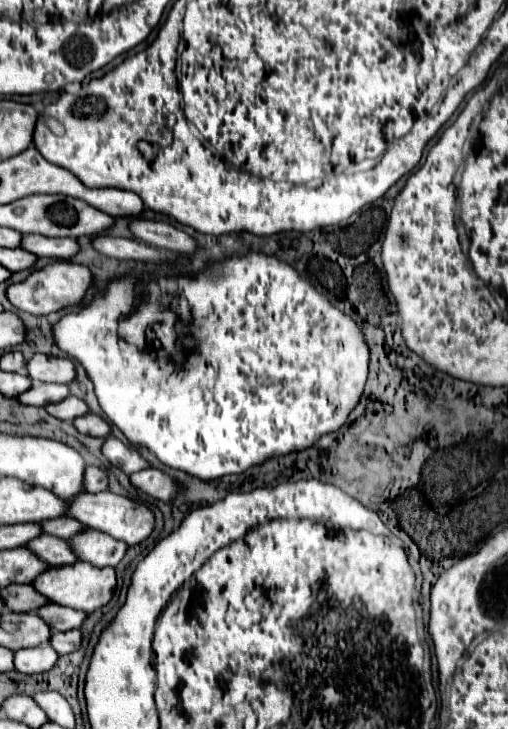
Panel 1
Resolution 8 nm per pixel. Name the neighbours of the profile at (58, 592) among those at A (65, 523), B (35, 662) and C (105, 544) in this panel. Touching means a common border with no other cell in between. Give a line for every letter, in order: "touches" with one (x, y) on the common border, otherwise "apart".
A: apart
B: apart
C: touches (97, 565)

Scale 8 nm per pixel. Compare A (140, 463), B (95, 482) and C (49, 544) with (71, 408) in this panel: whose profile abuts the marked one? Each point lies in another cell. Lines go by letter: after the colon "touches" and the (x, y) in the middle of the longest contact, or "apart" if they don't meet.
A: apart
B: apart
C: apart

